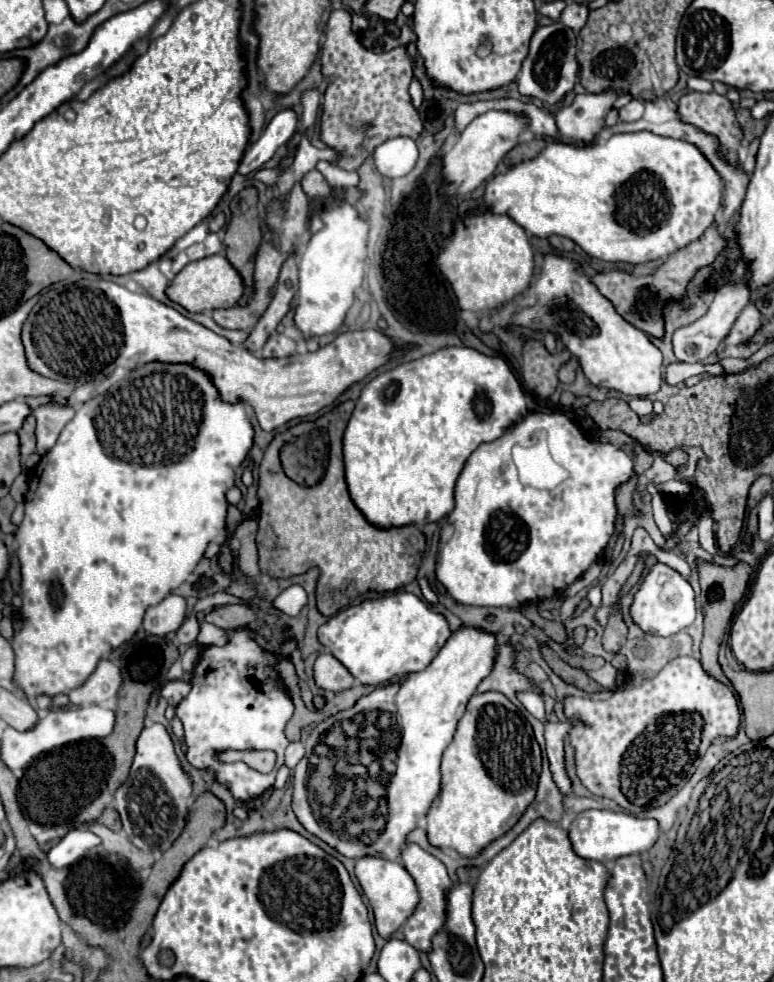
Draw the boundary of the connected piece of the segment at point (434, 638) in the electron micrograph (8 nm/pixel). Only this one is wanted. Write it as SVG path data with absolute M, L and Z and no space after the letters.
M395 592L381 598L363 600L357 606L351 606L347 610L337 612L331 616L321 628L319 628L319 640L325 646L327 652L331 652L361 684L385 684L393 676L407 676L411 672L419 672L429 666L429 662L435 658L435 654L443 648L443 644L449 640L451 628L443 614L435 612L425 600L411 592Z

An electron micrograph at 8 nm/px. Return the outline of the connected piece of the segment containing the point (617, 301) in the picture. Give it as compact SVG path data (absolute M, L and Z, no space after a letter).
M715 222L713 226L709 226L701 238L693 240L691 244L687 244L685 248L677 250L675 254L671 254L669 258L663 260L663 264L651 272L651 274L627 274L627 272L619 272L619 270L605 270L595 274L591 280L597 286L597 290L613 304L613 308L635 328L639 328L641 332L655 336L655 338L663 338L665 336L665 322L663 322L663 308L669 302L681 302L687 294L689 282L693 280L693 276L697 274L697 270L711 266L715 262L715 258L725 250L725 238L719 232L719 224Z

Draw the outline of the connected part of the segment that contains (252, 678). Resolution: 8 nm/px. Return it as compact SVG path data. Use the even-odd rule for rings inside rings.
M241 628L231 632L229 644L205 648L191 678L193 688L177 708L177 716L185 730L183 742L187 746L187 760L197 768L213 768L217 780L227 784L237 800L255 798L273 786L275 774L283 764L283 752L289 744L285 738L285 724L295 710L273 670L277 658L261 650L253 636L253 632ZM223 750L273 750L277 754L277 764L273 772L261 774L247 764L221 762L217 754Z

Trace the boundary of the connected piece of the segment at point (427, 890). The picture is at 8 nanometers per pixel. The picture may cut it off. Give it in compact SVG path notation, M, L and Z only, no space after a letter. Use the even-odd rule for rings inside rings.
M407 844L403 848L401 856L403 856L405 870L413 876L413 880L417 884L417 890L419 890L419 896L421 896L413 916L403 926L405 942L411 944L413 948L421 950L421 952L431 952L431 938L437 932L441 932L441 928L445 926L445 920L447 920L447 890L451 890L453 882L447 874L447 868L443 866L443 862L437 860L435 856L431 856L429 852L425 852L421 846Z

